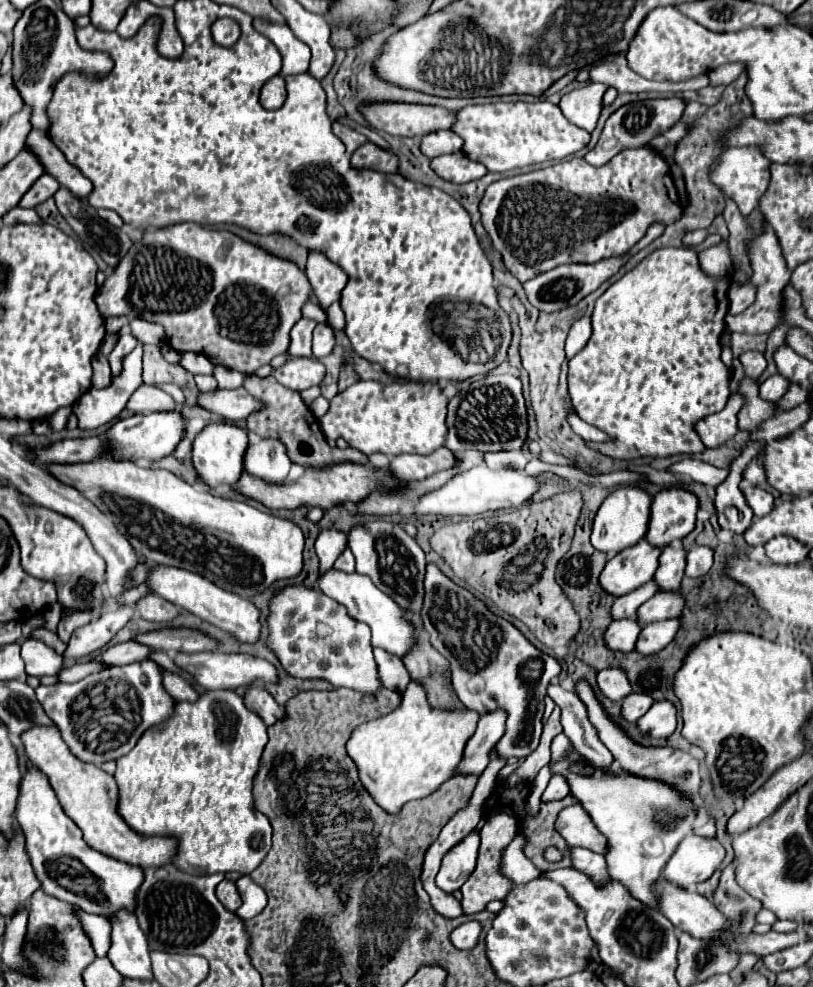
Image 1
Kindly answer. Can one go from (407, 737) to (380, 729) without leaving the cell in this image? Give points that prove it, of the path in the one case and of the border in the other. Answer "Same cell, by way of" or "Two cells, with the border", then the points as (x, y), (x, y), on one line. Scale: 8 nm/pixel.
Same cell, by way of (393, 732)

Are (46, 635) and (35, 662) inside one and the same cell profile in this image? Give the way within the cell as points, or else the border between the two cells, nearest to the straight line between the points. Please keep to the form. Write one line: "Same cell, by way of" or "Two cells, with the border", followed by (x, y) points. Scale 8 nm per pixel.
Two cells, with the border (33, 637), (42, 639), (48, 646), (54, 648), (54, 650), (58, 654), (63, 655)

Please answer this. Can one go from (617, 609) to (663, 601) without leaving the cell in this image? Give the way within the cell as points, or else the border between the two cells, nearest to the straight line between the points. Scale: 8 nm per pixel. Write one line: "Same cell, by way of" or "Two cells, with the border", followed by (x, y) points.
Two cells, with the border (637, 617), (638, 608), (641, 608), (650, 598), (652, 598), (652, 596), (654, 596), (654, 594), (657, 594), (661, 590)

